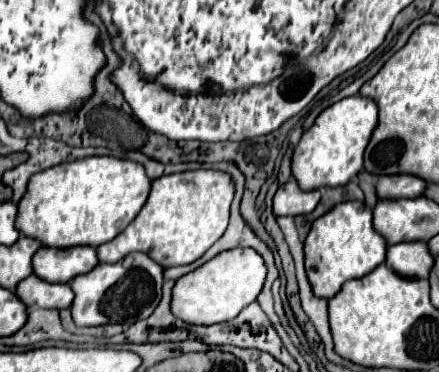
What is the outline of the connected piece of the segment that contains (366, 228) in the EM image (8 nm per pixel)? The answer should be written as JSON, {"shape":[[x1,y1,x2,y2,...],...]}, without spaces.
{"shape":[[344,201,312,223,306,237,306,271,316,297,332,299,346,281,360,279,386,261,386,239,372,225,372,209,362,201]]}

